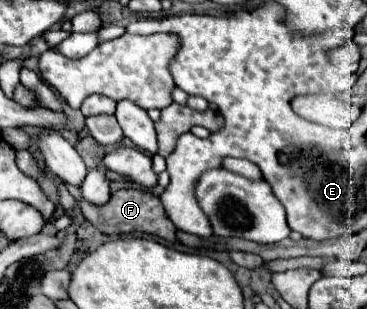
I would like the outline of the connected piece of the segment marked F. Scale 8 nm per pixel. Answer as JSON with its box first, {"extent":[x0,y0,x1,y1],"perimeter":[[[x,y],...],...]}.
{"extent":[68,185,176,241],"perimeter":[[[68,185],[70,193],[74,195],[74,199],[80,203],[82,207],[82,213],[84,217],[96,227],[100,229],[102,233],[106,235],[130,235],[134,231],[140,231],[140,233],[150,233],[150,235],[158,235],[162,239],[168,239],[168,241],[176,241],[176,229],[174,229],[174,223],[166,217],[164,209],[162,209],[162,203],[156,195],[148,193],[148,191],[142,191],[142,189],[120,189],[112,195],[112,199],[102,205],[102,207],[92,207],[92,205],[82,205],[82,199],[78,197],[78,187],[72,187]]]}

